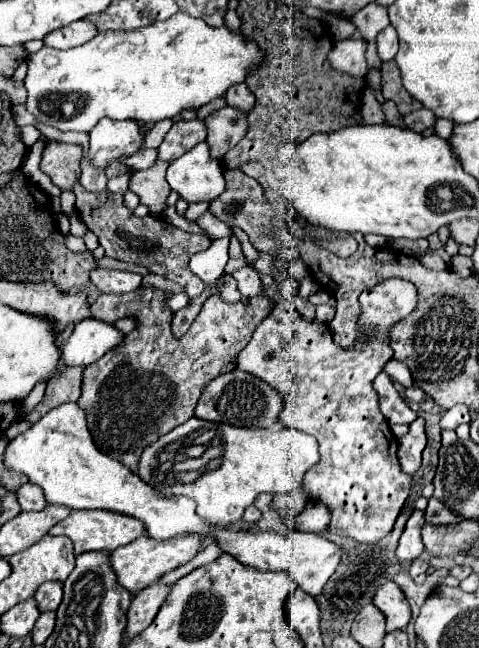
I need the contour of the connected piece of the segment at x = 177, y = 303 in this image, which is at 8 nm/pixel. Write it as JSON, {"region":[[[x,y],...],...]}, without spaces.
{"region":[[[185,292],[172,294],[167,300],[167,305],[171,306],[171,309],[174,312],[187,307],[189,303],[190,298],[187,296]]]}

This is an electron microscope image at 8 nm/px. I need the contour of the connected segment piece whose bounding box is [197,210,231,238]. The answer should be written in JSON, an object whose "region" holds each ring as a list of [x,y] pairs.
{"region":[[[207,210],[203,216],[199,216],[197,224],[199,224],[203,230],[207,230],[213,238],[227,238],[227,236],[231,236],[231,228],[229,228],[225,222],[219,222],[209,210]]]}

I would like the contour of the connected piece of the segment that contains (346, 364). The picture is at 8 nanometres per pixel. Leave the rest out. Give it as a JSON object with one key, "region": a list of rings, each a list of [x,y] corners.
{"region":[[[387,278],[381,284],[373,286],[371,290],[365,290],[361,294],[359,324],[363,328],[373,328],[375,334],[371,340],[361,340],[355,350],[345,352],[333,342],[333,336],[325,324],[303,320],[293,308],[291,300],[283,298],[273,306],[271,314],[255,328],[251,342],[239,354],[239,364],[237,364],[239,370],[245,370],[261,378],[263,382],[267,382],[269,386],[273,386],[283,394],[287,404],[281,414],[281,422],[287,428],[295,428],[317,438],[321,460],[305,474],[303,490],[307,496],[311,496],[311,500],[321,500],[327,504],[331,512],[331,522],[327,530],[365,544],[375,544],[393,530],[393,524],[411,490],[411,476],[405,474],[399,466],[397,440],[389,430],[385,416],[379,410],[377,404],[379,396],[371,384],[375,376],[383,370],[383,366],[393,358],[393,350],[387,344],[385,332],[395,322],[399,322],[409,312],[413,312],[415,304],[417,304],[415,286],[401,278]]]}

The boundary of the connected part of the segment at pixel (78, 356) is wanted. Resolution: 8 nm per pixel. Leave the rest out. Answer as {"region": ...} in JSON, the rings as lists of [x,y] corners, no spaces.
{"region":[[[87,318],[79,322],[71,336],[61,344],[59,362],[63,366],[89,366],[99,360],[105,352],[121,344],[121,332],[113,328],[113,324],[105,324],[95,318]]]}

